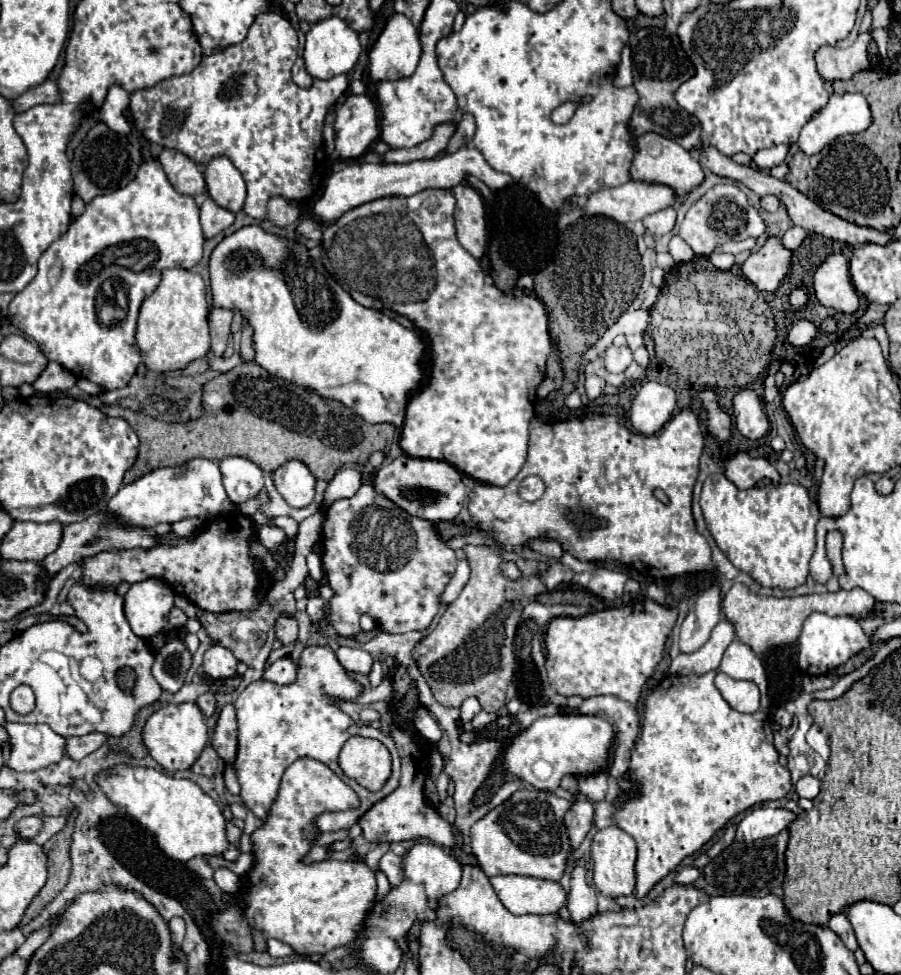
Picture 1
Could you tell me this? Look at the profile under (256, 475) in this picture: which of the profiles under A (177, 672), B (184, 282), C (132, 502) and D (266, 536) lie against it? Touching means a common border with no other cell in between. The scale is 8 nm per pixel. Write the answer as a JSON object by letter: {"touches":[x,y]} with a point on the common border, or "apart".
{"A":"apart","B":"apart","C":{"touches":[223,485]},"D":"apart"}

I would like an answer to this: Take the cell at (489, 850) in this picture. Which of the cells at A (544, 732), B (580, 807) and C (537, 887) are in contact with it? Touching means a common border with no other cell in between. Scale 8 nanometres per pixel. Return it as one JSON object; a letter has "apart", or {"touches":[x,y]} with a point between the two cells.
{"A":{"touches":[540,789]},"B":{"touches":[567,828]},"C":{"touches":[524,875]}}

